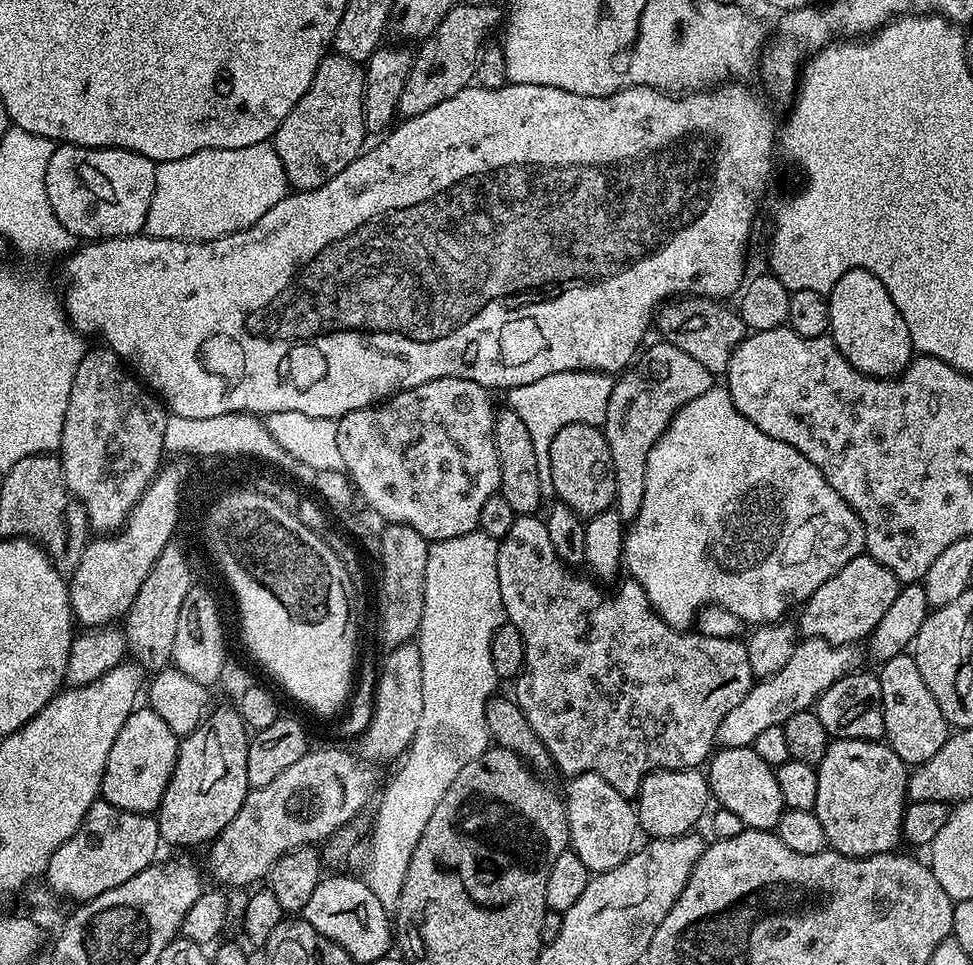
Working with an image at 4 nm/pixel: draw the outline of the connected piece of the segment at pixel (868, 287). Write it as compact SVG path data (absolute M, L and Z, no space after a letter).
M851 268L826 295L830 310L828 330L846 362L867 376L899 377L913 360L914 349L910 330L906 330L906 318L898 314L898 306L894 306L894 298L890 298L886 286L874 274Z

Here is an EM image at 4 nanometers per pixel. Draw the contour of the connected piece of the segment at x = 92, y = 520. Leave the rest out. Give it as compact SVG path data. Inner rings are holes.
M107 346L99 347L100 348L94 349L93 352L92 349L85 351L82 362L78 362L78 370L74 374L74 382L70 386L70 402L66 406L64 429L62 430L58 455L60 457L60 465L64 471L66 486L86 510L89 525L91 525L95 531L97 528L97 533L112 534L128 523L128 517L132 515L132 511L142 498L142 494L148 489L148 485L152 483L152 479L156 477L156 473L159 472L162 467L160 455L164 456L166 452L163 446L163 435L165 433L169 413L166 411L163 403L129 371L117 352L112 351L112 349Z

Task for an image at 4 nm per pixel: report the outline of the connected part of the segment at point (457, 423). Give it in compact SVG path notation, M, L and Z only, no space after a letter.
M438 378L426 382L422 386L408 388L405 392L397 392L387 400L374 404L370 408L359 408L336 420L339 453L345 463L345 472L353 482L353 487L365 502L382 518L385 523L408 525L417 530L425 540L436 543L446 538L461 537L473 532L479 525L481 510L486 500L499 491L501 470L498 466L498 450L494 446L496 433L497 409L492 408L493 393L478 382L470 382L466 378Z

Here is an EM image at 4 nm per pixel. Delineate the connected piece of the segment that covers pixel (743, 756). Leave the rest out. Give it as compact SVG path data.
M751 746L720 748L707 761L706 775L715 803L719 807L738 814L745 828L775 829L781 814L786 811L782 794L778 790L778 778L773 765L762 762L762 758L758 758L758 754Z

